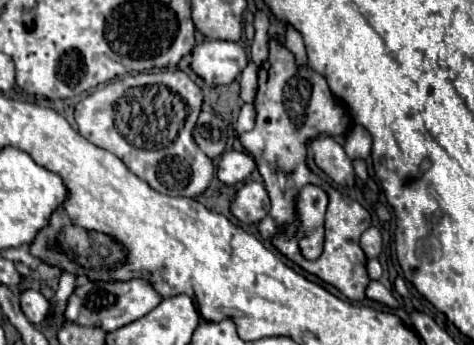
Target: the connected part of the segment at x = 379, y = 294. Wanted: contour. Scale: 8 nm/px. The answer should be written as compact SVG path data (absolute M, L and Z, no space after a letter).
M371 280L371 284L367 286L367 298L369 300L375 300L375 302L381 302L389 308L399 308L399 302L395 300L395 296L391 294L391 290L387 290L381 282L377 280Z

